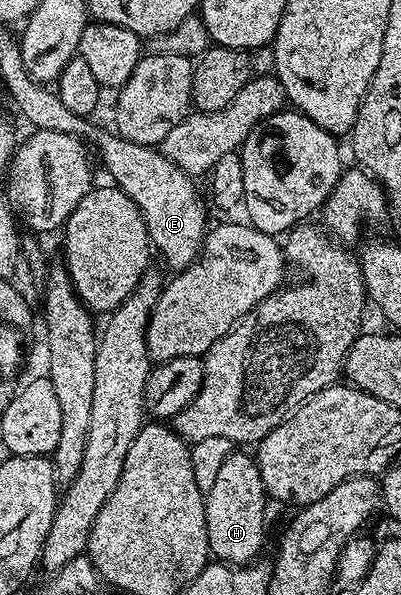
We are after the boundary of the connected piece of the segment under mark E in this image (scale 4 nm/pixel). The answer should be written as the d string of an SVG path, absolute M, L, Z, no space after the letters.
M108 131L96 133L95 147L99 150L108 173L115 178L112 179L114 186L120 187L135 202L137 209L141 209L141 217L147 226L147 236L151 239L154 254L158 258L160 255L164 265L172 267L172 272L182 271L199 255L203 236L209 230L208 208L205 203L203 208L203 203L199 200L196 180L169 162L155 147L137 145L133 141L122 139L118 133Z

